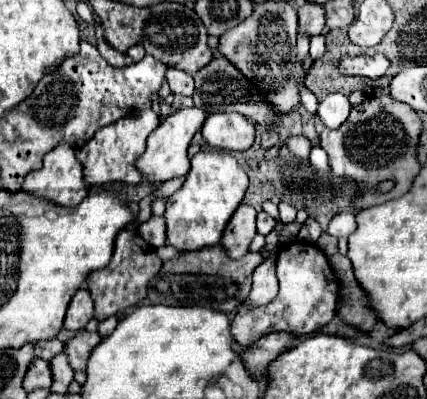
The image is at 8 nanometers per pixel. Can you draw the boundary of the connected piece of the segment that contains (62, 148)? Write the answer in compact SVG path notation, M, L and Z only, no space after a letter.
M60 144L44 156L44 166L40 170L34 170L32 174L28 174L22 190L28 194L34 194L36 198L58 204L58 206L68 206L68 208L78 206L88 196L88 186L82 182L82 178L84 178L82 174L84 172L82 172L80 162L76 160L74 148L68 144Z

